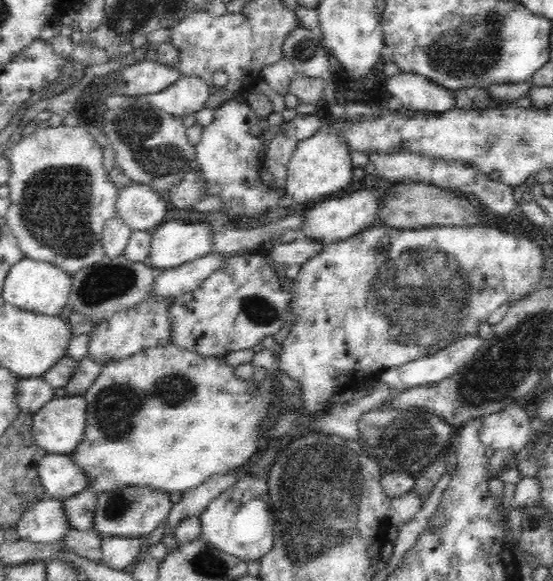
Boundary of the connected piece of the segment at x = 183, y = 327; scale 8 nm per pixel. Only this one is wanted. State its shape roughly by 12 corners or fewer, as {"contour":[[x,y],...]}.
{"contour":[[256,251],[167,303],[169,341],[217,358],[292,325]]}

